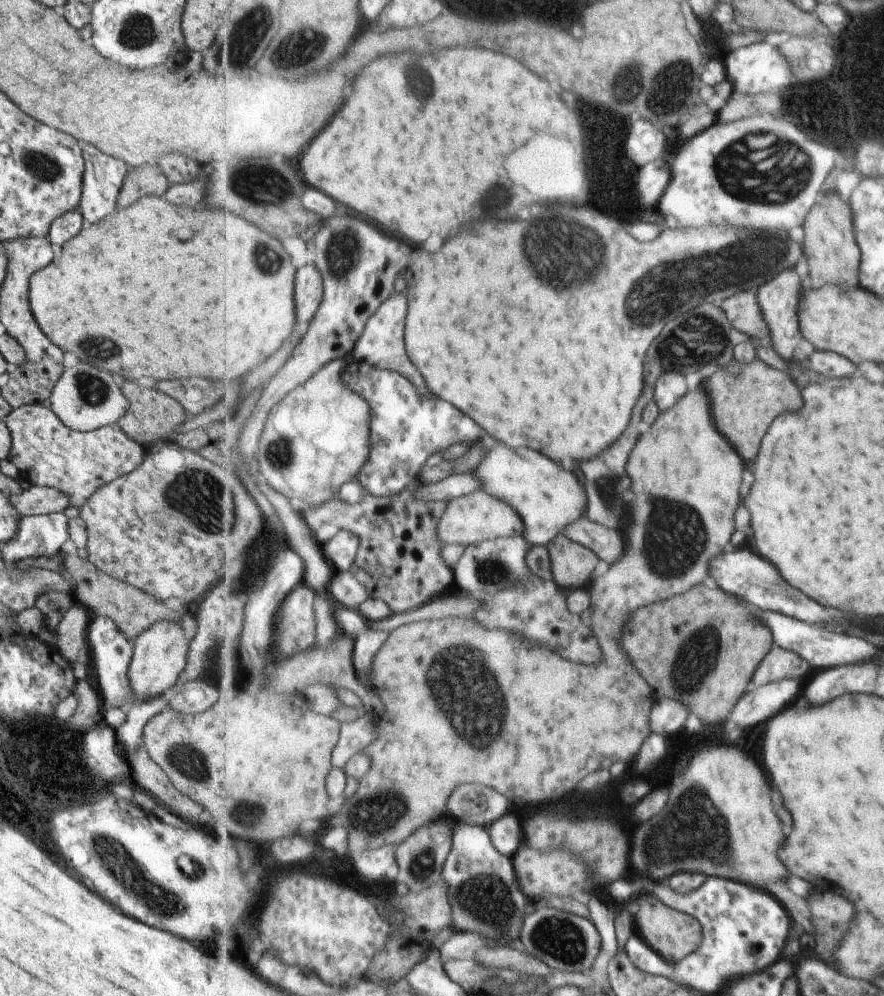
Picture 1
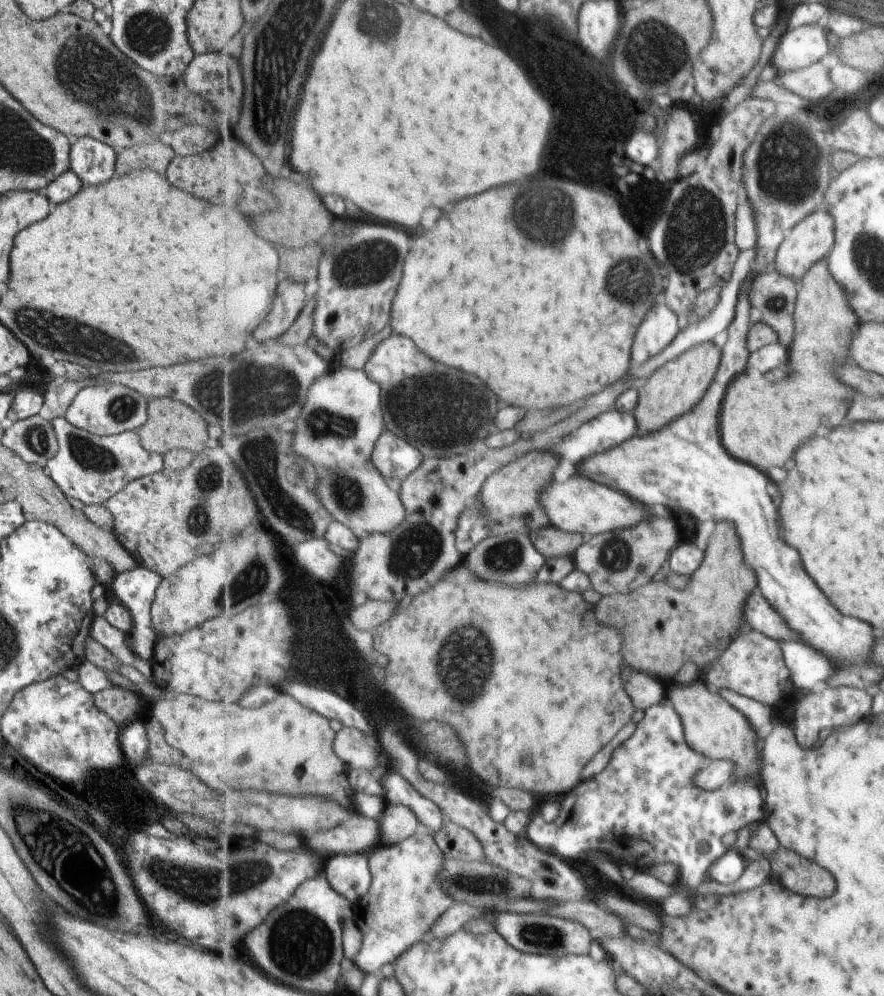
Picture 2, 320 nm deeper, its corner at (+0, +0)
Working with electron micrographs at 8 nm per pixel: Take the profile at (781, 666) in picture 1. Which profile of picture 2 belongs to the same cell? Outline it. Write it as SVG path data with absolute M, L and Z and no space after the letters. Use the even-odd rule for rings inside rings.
M749 625L748 631L739 636L715 662L707 666L702 677L711 692L728 689L751 700L757 700L761 704L775 706L783 698L783 688L781 688L783 670L785 670L785 658L781 642L767 637Z

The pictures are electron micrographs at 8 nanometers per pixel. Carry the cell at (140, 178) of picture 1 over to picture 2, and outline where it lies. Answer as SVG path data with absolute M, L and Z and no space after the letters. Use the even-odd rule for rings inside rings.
M166 139L147 141L127 147L121 154L117 154L115 172L121 176L135 166L147 166L153 168L157 174L163 174L173 156L174 152L169 148Z

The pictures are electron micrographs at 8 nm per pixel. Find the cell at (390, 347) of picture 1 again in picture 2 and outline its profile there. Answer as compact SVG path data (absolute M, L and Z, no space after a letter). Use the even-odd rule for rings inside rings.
M394 333L392 336L383 338L377 344L364 370L382 388L386 429L395 432L397 436L407 440L417 450L421 450L425 458L458 456L473 448L482 448L487 438L498 432L495 426L495 416L507 404L505 402L499 404L499 396L487 384L483 384L477 376L461 372L451 366L443 366L439 362L433 362L431 358L427 358L425 352L421 352L419 356L419 348L408 337Z

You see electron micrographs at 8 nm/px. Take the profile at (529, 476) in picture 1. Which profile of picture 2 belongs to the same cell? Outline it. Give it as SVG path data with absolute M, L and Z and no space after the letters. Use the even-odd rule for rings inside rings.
M578 473L565 482L557 482L553 478L553 484L549 484L549 488L545 488L541 494L541 504L545 506L545 512L549 514L551 525L555 528L581 535L591 534L592 537L623 528L633 528L651 516L651 510L639 500Z

